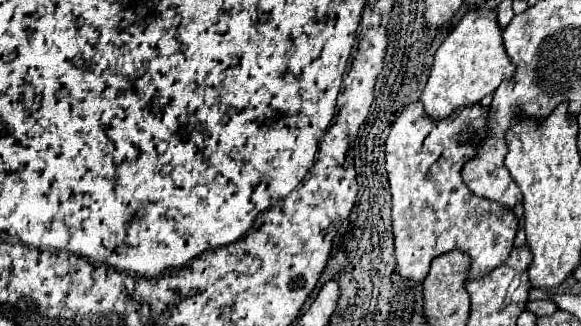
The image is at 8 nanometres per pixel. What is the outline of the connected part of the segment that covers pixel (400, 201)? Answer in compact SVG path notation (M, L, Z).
M417 100L407 104L397 116L397 120L393 122L389 138L385 142L387 146L385 168L387 168L391 194L393 194L393 234L395 234L397 270L403 278L421 282L429 272L431 260L455 248L471 256L471 268L467 278L481 278L489 270L505 262L505 258L509 258L519 220L515 218L511 208L505 208L499 202L491 202L487 198L473 194L461 178L461 170L465 162L477 156L477 150L487 136L489 136L489 108L483 106L481 102L461 106L447 118L433 120L431 116L425 114L423 102Z

